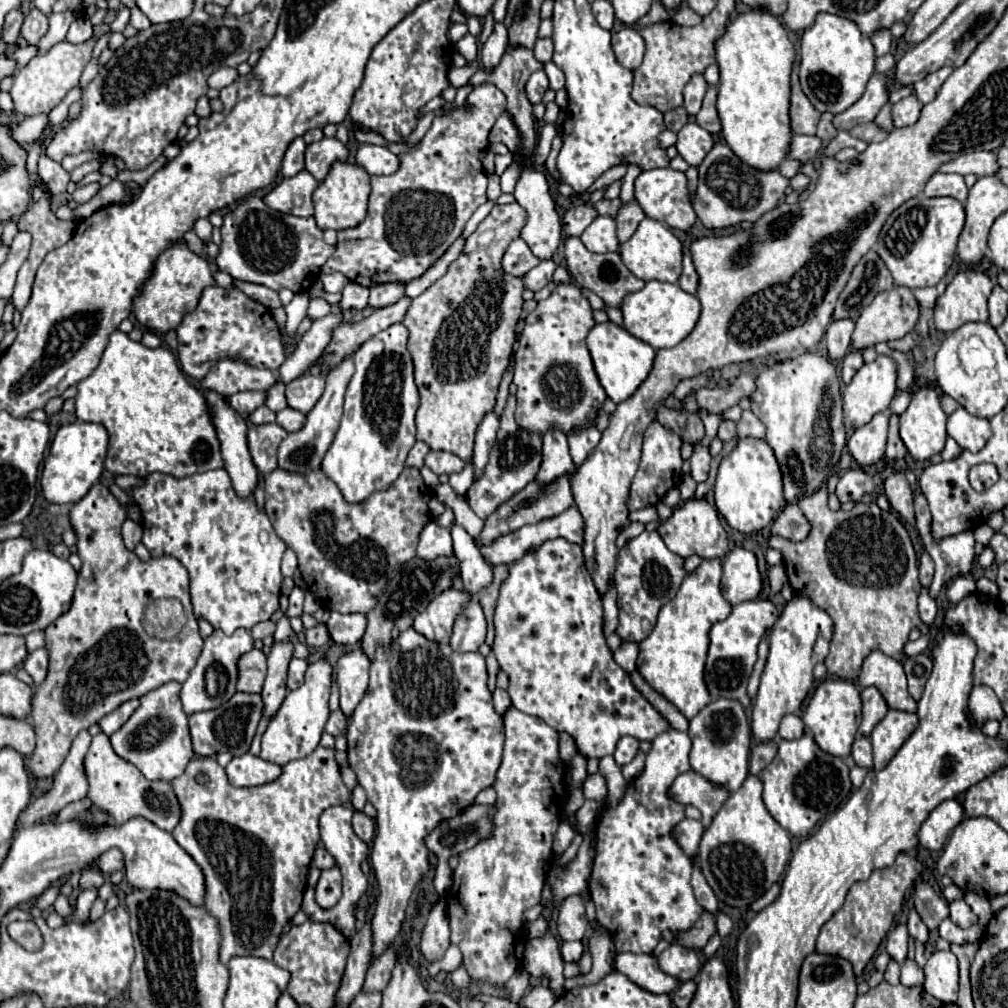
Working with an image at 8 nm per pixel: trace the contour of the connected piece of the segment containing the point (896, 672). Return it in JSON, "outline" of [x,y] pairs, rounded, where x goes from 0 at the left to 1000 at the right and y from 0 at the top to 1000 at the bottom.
{"outline":[[[865,646],[857,654],[851,678],[853,682],[869,680],[883,703],[909,707],[909,695],[901,689],[899,668],[895,660],[889,654],[877,650],[875,646]]]}

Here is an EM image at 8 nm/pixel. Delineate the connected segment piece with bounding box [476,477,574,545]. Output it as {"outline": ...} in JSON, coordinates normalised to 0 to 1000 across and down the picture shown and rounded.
{"outline":[[[558,473],[554,475],[552,479],[548,481],[534,481],[532,477],[524,479],[524,483],[520,487],[516,487],[514,491],[510,491],[508,495],[504,495],[502,499],[498,499],[484,515],[482,515],[482,521],[476,529],[476,533],[472,535],[474,541],[480,541],[480,539],[486,539],[490,537],[492,533],[500,531],[500,529],[506,529],[506,527],[512,527],[516,525],[518,521],[522,519],[534,519],[538,515],[546,515],[546,513],[552,513],[556,511],[558,507],[562,507],[565,501],[567,501],[567,487],[565,487],[565,473]]]}

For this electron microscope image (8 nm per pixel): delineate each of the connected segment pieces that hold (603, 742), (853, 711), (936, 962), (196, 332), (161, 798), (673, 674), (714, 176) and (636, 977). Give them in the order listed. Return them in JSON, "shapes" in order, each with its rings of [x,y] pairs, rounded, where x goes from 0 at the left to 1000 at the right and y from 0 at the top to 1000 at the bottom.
{"shapes":[[[[544,535],[540,537],[532,549],[524,549],[520,551],[518,555],[510,557],[506,561],[506,570],[504,574],[498,578],[496,582],[496,592],[494,592],[494,598],[492,598],[492,606],[490,606],[490,622],[492,622],[492,634],[490,634],[490,640],[488,640],[488,646],[498,662],[498,666],[504,670],[506,674],[506,682],[504,682],[504,689],[508,693],[508,699],[522,707],[522,709],[530,709],[530,711],[536,711],[538,715],[542,715],[546,721],[550,721],[552,725],[562,725],[569,735],[571,735],[571,741],[573,741],[573,747],[581,753],[597,753],[601,749],[607,749],[611,745],[611,737],[619,731],[619,729],[625,729],[625,731],[631,731],[635,735],[647,735],[651,729],[655,729],[655,725],[663,725],[665,717],[631,686],[631,682],[627,680],[625,676],[625,670],[609,656],[607,652],[607,646],[603,644],[601,640],[601,634],[599,634],[599,628],[597,628],[597,618],[599,618],[599,606],[597,606],[597,594],[581,566],[581,561],[579,561],[579,553],[577,553],[577,543],[573,539],[563,539],[563,535]]],[[[819,674],[810,682],[796,713],[804,721],[808,735],[812,737],[813,743],[817,743],[823,749],[839,751],[843,747],[847,729],[851,725],[853,711],[855,711],[855,693],[851,680],[841,674]]],[[[927,943],[917,957],[917,983],[935,995],[948,995],[950,953],[944,943]]],[[[220,285],[202,287],[194,309],[183,314],[183,318],[175,326],[175,330],[177,330],[177,356],[179,356],[179,362],[181,362],[181,368],[187,374],[190,374],[192,378],[202,376],[202,372],[206,372],[206,368],[218,356],[238,356],[238,358],[242,358],[250,364],[268,366],[268,368],[274,368],[282,360],[282,342],[278,338],[278,326],[276,326],[270,311],[268,311],[268,307],[264,307],[262,303],[246,297],[234,285],[230,285],[230,287],[220,287]]],[[[103,727],[91,731],[89,745],[83,753],[85,769],[87,769],[87,793],[101,805],[113,811],[115,816],[123,816],[123,813],[131,813],[131,809],[139,809],[151,814],[155,820],[171,826],[175,816],[179,816],[179,797],[175,787],[171,785],[169,775],[147,775],[131,757],[119,753],[115,745],[111,745],[109,733]]],[[[712,553],[696,557],[696,561],[679,574],[673,590],[655,604],[649,626],[635,638],[631,656],[635,670],[683,713],[706,695],[706,689],[702,689],[702,682],[698,678],[702,628],[708,618],[718,616],[726,608],[726,600],[714,588],[714,572],[716,557]]],[[[720,142],[708,144],[708,148],[692,166],[692,172],[694,178],[688,195],[688,207],[696,223],[702,227],[720,227],[734,223],[736,219],[750,221],[754,213],[766,209],[766,205],[774,201],[780,186],[784,186],[784,178],[780,178],[772,170],[758,172],[738,164]]],[[[613,945],[611,961],[633,979],[647,983],[649,987],[665,987],[673,979],[673,971],[657,965],[647,947],[631,947],[631,945]]]]}

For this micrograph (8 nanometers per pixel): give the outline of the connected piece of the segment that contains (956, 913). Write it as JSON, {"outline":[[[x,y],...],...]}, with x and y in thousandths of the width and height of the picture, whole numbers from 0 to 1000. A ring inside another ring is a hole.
{"outline":[[[946,894],[946,896],[942,896],[942,912],[948,916],[948,918],[952,918],[952,920],[964,920],[968,914],[970,914],[970,910],[964,906],[964,902],[956,896],[956,894]]]}

